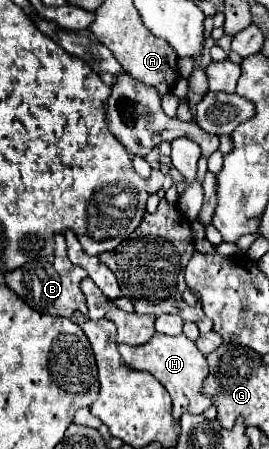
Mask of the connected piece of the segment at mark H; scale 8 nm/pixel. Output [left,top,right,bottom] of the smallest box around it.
[119,334,211,420]

